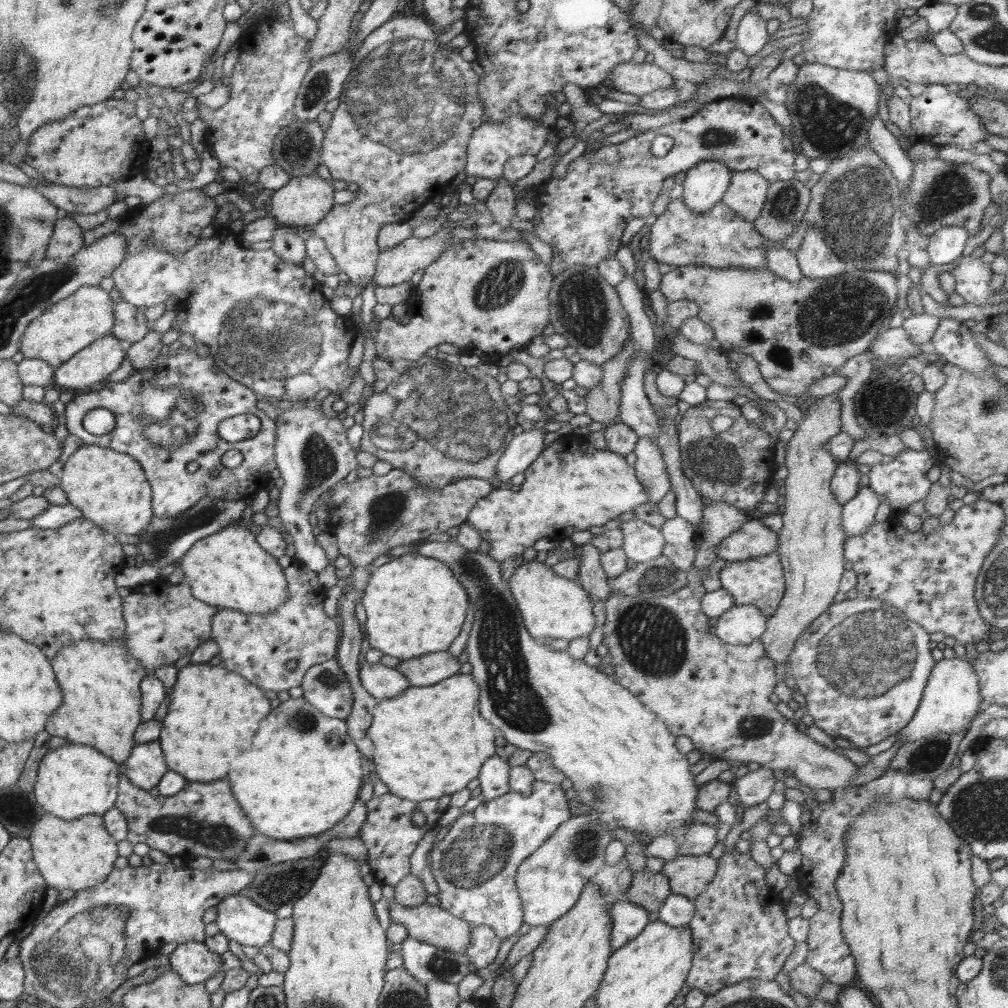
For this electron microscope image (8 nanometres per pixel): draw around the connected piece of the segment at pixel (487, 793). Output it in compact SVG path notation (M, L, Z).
M496 754L484 762L477 778L480 780L481 794L485 800L502 796L510 791L508 784L510 770L508 762Z

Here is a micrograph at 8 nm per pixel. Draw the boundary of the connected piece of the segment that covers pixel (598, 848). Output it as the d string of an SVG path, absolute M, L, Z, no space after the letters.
M572 815L566 822L560 824L555 833L547 838L526 860L517 868L515 883L522 904L524 922L531 927L550 926L560 916L564 916L578 901L587 880L604 866L606 846L612 842L610 828L600 824L598 819L591 820L588 815Z

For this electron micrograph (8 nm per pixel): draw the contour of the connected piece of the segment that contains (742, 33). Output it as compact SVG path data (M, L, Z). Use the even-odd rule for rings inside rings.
M755 7L747 11L736 30L736 48L742 50L748 57L758 54L769 42L766 23Z

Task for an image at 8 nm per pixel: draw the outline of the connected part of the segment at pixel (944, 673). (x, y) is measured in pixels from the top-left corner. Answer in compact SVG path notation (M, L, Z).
M943 658L938 660L930 672L928 684L924 688L922 701L916 709L912 720L898 733L899 740L904 743L936 733L962 733L964 736L971 726L974 716L978 714L982 704L979 681L970 663L960 658Z

